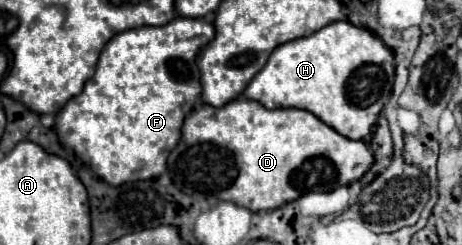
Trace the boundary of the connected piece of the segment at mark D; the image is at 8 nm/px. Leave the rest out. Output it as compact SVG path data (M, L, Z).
M237 98L223 108L213 108L209 104L197 106L191 114L187 114L181 134L181 142L169 158L173 182L185 192L197 190L205 194L207 190L217 200L233 202L251 212L275 210L309 192L331 192L335 188L349 186L375 164L375 154L367 142L341 136L315 114L301 108L269 110L249 98Z

